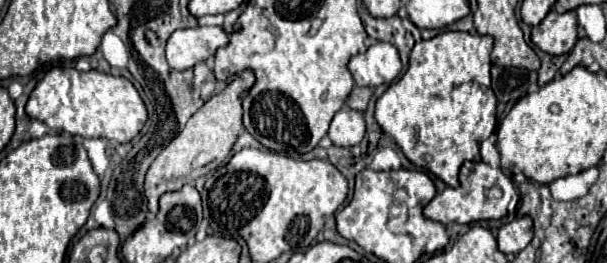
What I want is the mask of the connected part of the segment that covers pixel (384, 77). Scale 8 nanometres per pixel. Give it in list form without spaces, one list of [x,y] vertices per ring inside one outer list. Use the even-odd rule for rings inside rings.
[[[375,43],[365,53],[355,55],[349,61],[349,71],[359,87],[377,87],[391,83],[401,73],[401,59],[393,45]]]

